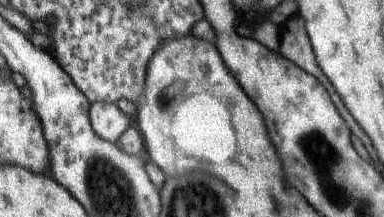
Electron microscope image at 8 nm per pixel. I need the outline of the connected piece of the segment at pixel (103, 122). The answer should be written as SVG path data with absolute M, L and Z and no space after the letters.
M91 103L89 117L92 130L96 132L98 138L113 143L130 126L130 121L126 118L126 114L114 103Z

